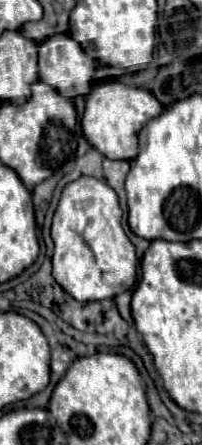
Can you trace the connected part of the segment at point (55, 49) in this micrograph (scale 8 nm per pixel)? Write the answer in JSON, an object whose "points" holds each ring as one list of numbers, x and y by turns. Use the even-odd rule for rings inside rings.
{"points":[[58,33,48,37,38,47,38,67,40,67,40,81,52,85,60,95,74,99,78,95,86,95,92,85,92,75,96,69,96,61,86,55,78,41,74,41,68,33]]}

